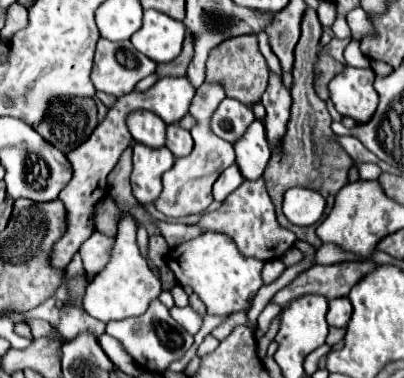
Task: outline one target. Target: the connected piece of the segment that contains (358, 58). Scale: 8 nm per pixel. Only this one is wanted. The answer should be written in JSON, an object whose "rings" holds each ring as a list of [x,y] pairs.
{"rings":[[[352,40],[344,50],[346,64],[356,68],[369,68],[370,60],[362,54],[360,50],[360,42]]]}

